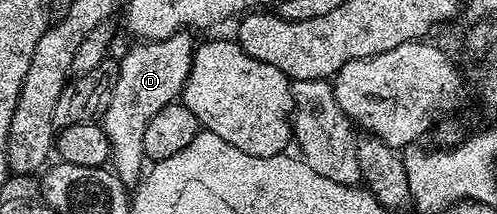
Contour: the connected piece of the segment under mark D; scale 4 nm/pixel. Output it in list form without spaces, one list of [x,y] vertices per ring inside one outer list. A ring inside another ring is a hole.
[[[179,32],[166,39],[141,41],[120,62],[120,71],[115,71],[112,94],[108,107],[102,115],[102,125],[112,149],[110,166],[117,178],[125,184],[139,183],[146,170],[144,137],[146,124],[158,116],[162,108],[181,97],[194,53],[193,36]]]

